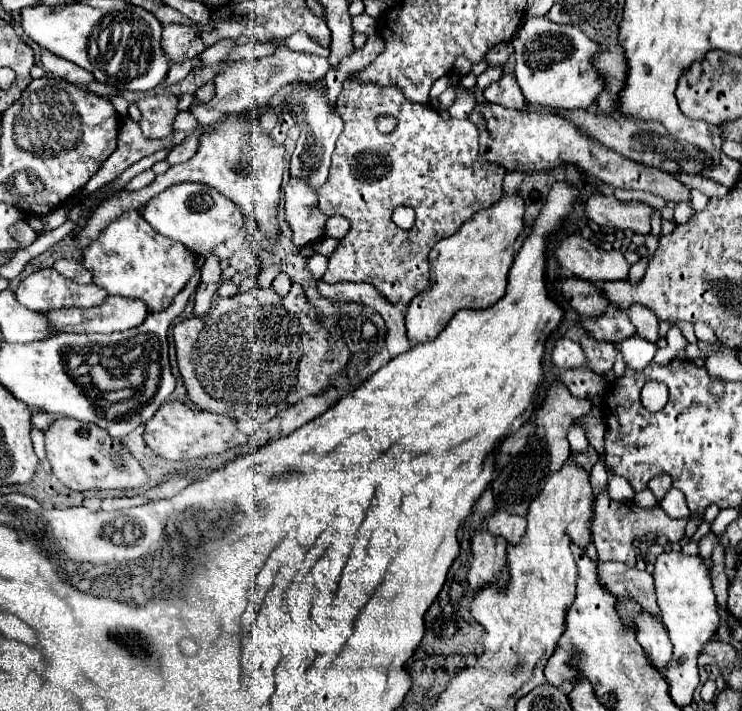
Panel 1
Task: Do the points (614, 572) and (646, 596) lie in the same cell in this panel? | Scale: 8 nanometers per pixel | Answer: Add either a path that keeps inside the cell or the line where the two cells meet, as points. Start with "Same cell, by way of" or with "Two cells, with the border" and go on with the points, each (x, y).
Same cell, by way of (631, 586)

